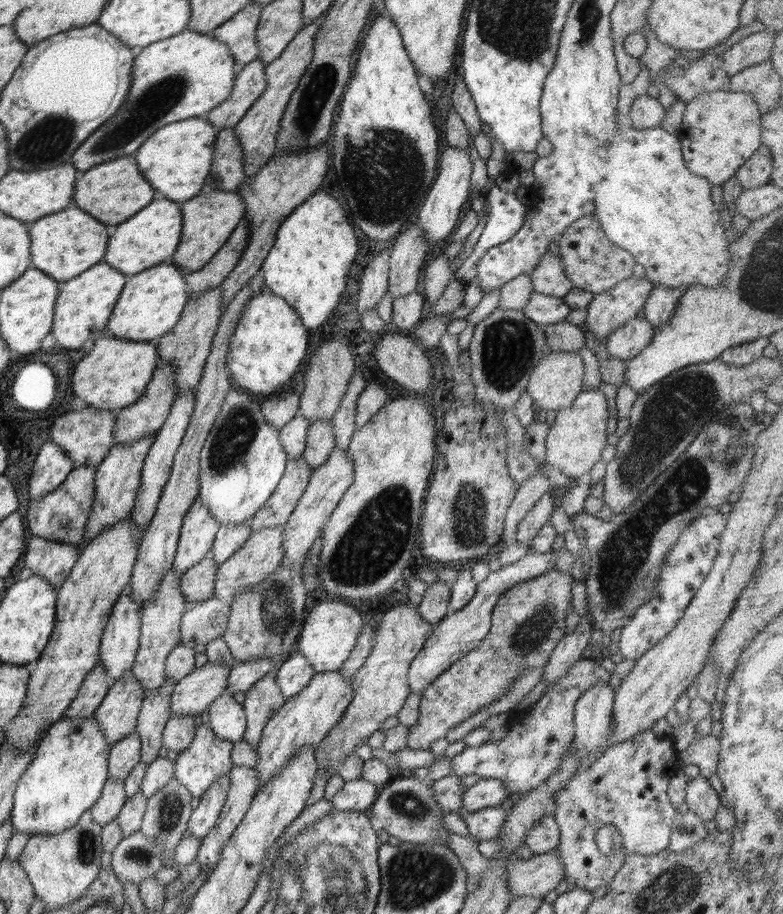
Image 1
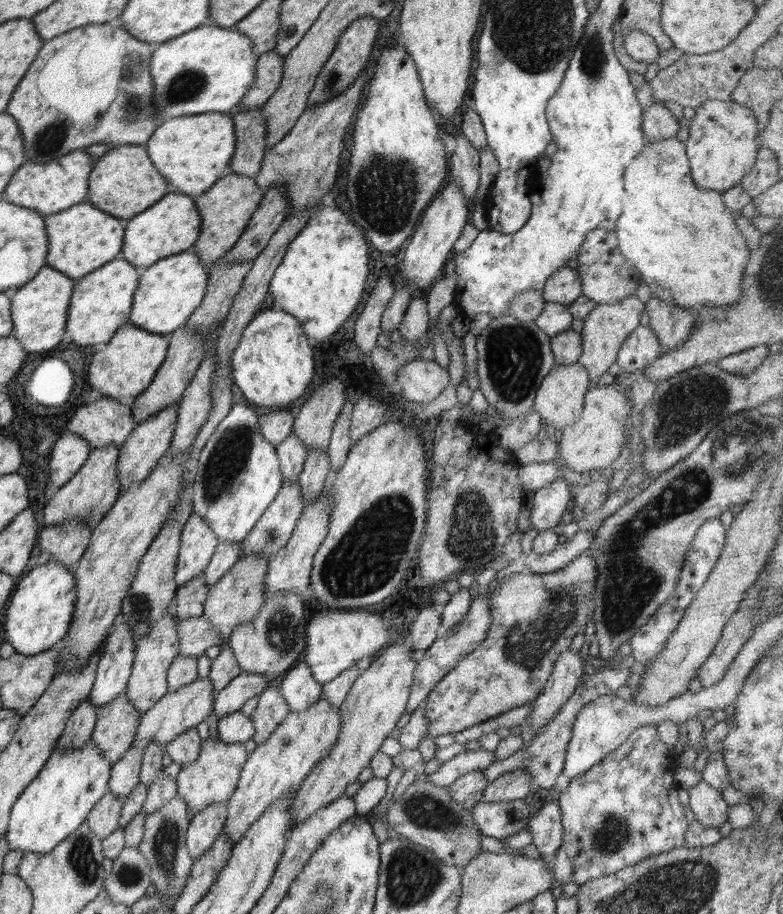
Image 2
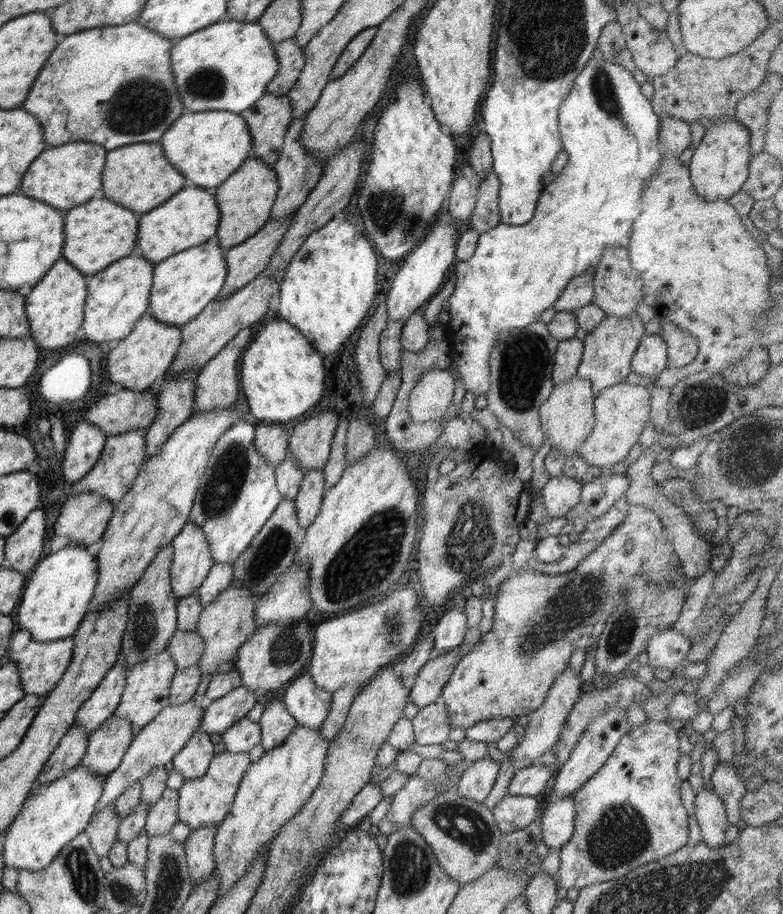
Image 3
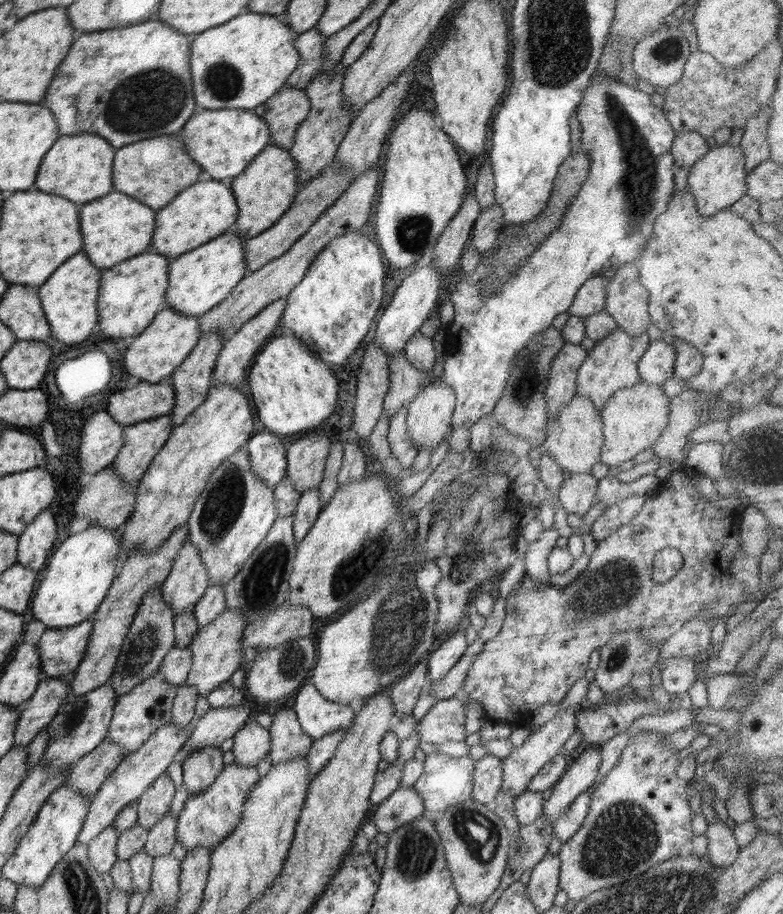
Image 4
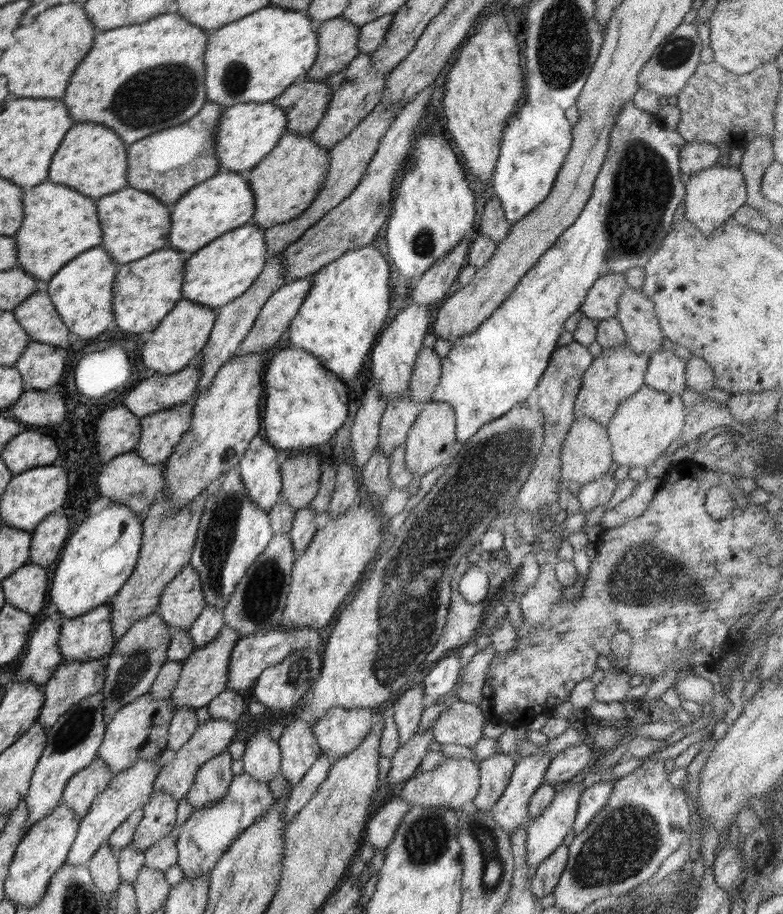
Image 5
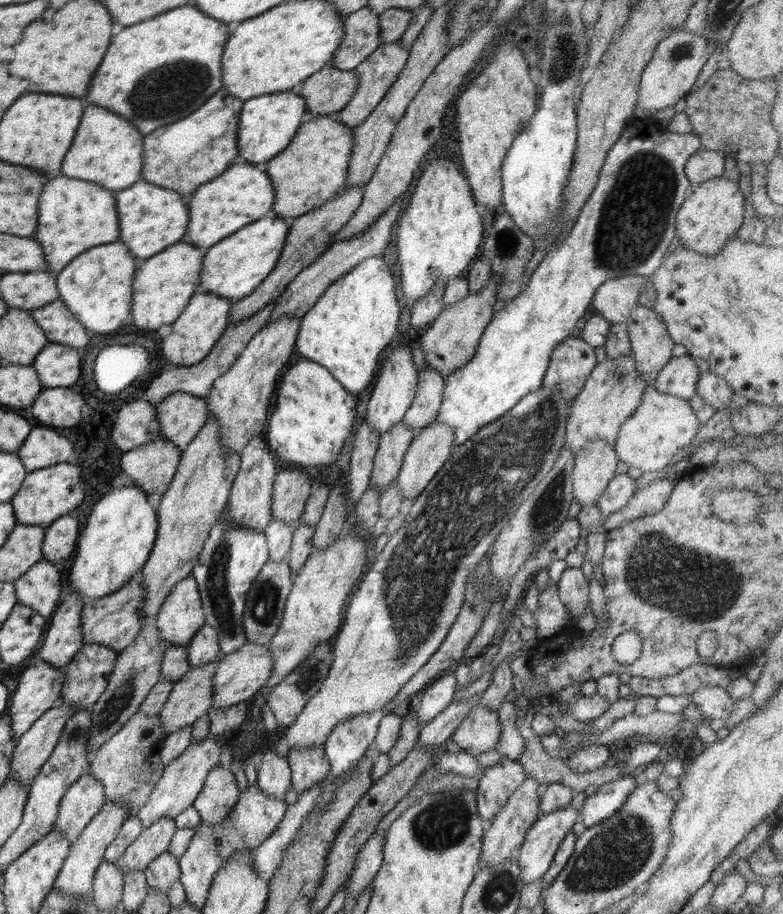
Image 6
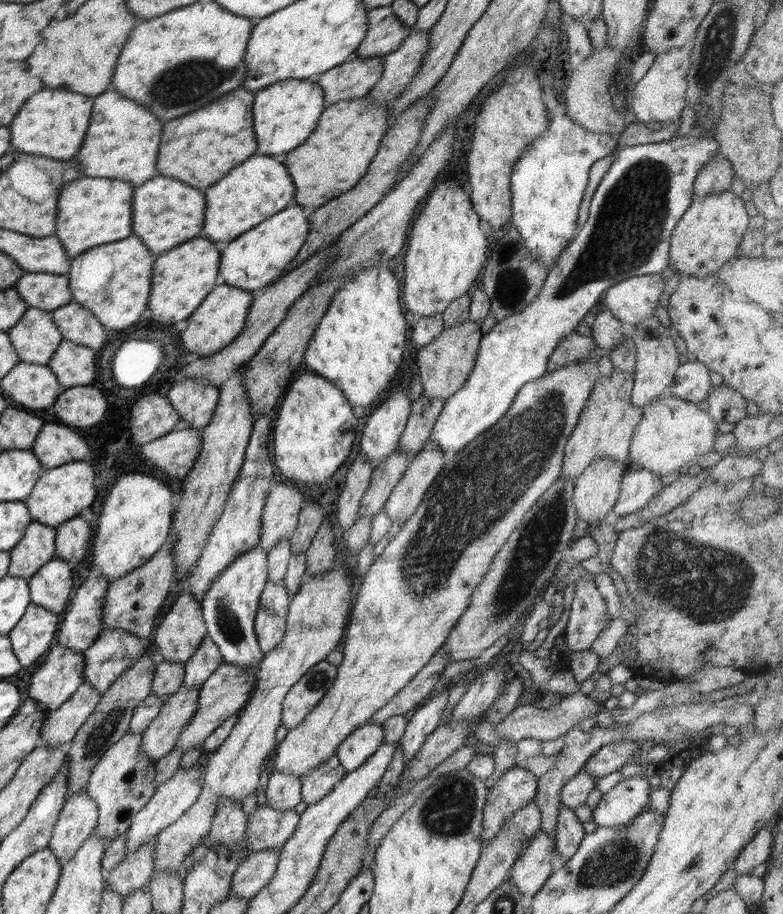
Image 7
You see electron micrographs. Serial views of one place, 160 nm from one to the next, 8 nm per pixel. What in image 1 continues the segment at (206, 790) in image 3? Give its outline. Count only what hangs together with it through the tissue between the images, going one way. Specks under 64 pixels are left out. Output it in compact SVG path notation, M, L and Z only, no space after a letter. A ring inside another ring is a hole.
M202 724L195 728L195 735L190 746L178 753L174 761L175 777L190 791L195 803L215 780L224 775L229 776L229 772L233 767L230 758L232 745L232 741L220 738L211 727L207 728Z

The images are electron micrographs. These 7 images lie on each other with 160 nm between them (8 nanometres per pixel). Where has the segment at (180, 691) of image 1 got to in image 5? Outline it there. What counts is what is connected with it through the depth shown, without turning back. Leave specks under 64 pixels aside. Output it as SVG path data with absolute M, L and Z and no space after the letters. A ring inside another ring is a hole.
M167 753L165 756L160 756L158 762L149 761L148 759L136 761L129 769L113 775L110 784L100 794L96 795L87 813L81 818L75 841L71 844L67 859L65 860L66 863L73 867L86 865L91 860L94 851L97 851L100 846L108 842L109 836L114 830L134 810L141 809L149 801L153 792L155 778L168 755Z

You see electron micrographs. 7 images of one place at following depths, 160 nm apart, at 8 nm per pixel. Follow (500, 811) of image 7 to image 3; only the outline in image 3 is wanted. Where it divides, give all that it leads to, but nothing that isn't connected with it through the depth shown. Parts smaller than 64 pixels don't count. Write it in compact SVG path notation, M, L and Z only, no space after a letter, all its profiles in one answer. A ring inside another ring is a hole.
M489 756L470 761L460 774L456 791L460 796L483 803L492 790L499 771L499 764Z

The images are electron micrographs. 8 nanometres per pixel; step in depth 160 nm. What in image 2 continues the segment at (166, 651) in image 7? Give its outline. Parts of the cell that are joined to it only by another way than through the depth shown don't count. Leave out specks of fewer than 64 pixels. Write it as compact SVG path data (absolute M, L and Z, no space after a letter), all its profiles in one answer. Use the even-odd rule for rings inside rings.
M192 513L181 532L175 581L178 586L204 572L219 541L201 516Z

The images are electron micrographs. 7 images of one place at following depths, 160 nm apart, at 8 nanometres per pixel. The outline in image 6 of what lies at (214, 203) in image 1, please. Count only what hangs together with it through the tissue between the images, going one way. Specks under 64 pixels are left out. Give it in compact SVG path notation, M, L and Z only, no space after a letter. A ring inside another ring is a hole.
M336 114L318 115L301 123L290 144L264 166L276 191L271 210L291 221L317 209L341 192L349 173L351 150L354 149L354 129L354 126L338 120Z

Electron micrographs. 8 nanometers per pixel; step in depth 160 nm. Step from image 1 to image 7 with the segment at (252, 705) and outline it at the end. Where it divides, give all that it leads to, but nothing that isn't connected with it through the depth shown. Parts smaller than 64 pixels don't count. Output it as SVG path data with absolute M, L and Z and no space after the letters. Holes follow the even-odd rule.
M335 754L330 756L300 778L301 801L309 805L323 799L346 773L338 757Z

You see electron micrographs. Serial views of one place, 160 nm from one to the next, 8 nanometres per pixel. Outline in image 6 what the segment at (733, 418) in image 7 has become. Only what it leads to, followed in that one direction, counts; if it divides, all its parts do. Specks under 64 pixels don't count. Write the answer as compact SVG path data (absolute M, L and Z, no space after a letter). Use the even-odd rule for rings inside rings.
M709 370L699 374L697 387L695 389L696 393L707 404L710 404L716 409L716 412L718 410L731 409L730 403L734 395L733 390L726 380L720 378L712 371Z

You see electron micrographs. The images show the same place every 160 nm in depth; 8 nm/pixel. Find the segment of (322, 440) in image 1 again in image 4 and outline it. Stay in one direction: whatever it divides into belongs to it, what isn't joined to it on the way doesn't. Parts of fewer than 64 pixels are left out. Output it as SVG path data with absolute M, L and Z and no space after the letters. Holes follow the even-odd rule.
M319 489L305 490L299 498L297 509L293 514L294 538L298 545L306 538L307 532L318 518L321 511L321 500Z

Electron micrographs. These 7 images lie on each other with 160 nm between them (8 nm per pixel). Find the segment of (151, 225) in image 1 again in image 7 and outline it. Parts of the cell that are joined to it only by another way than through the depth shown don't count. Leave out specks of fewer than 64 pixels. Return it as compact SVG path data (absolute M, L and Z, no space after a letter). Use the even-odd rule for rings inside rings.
M254 153L210 185L206 192L207 205L200 236L211 240L218 250L223 251L237 236L291 204L296 186L281 157Z

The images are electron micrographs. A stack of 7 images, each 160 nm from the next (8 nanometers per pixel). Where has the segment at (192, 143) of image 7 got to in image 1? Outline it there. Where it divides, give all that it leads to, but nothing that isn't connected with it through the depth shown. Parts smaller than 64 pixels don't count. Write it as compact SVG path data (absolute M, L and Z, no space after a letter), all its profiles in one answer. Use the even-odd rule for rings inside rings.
M127 154L79 174L75 182L73 204L113 229L157 197L159 195L141 173L133 154Z

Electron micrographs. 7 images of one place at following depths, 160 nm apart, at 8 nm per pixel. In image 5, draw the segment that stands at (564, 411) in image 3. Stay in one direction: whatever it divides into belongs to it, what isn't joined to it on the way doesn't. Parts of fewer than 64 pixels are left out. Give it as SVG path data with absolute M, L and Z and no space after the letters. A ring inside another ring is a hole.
M588 417L574 420L564 438L560 461L562 461L562 480L574 488L608 476L613 461L612 444L607 436L607 428Z

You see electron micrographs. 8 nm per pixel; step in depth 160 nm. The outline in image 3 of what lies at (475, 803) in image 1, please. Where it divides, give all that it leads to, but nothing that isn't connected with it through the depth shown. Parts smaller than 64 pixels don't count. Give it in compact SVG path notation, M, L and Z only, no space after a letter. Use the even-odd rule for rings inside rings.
M541 763L515 769L507 790L509 796L530 795L536 797L537 794L544 790L552 774L556 774L556 768Z

